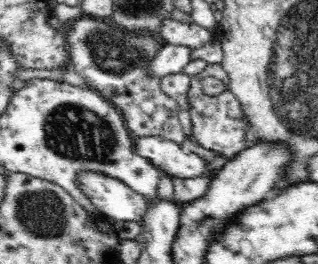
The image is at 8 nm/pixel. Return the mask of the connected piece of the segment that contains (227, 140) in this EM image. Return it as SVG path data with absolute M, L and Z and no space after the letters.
M221 63L208 64L208 66L196 75L190 76L190 89L187 95L189 99L189 117L191 118L191 136L205 149L215 151L223 157L232 160L242 149L245 149L246 126L245 117L241 113L240 102L229 89L217 96L208 96L201 88L201 79L215 77L223 83L229 83L229 76Z

